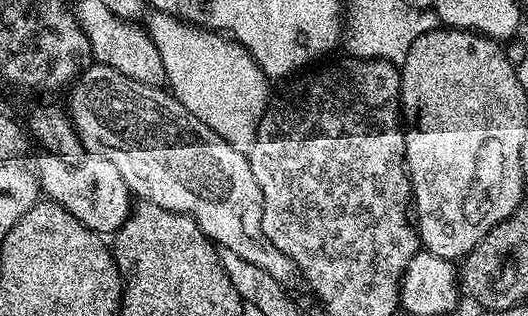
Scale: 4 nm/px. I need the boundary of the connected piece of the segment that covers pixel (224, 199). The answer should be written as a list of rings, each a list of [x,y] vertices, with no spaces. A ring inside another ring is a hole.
[[[91,64],[79,75],[78,80],[69,86],[70,105],[68,112],[82,140],[82,148],[87,154],[95,153],[109,159],[120,170],[124,183],[135,198],[151,201],[154,205],[168,211],[183,213],[193,219],[204,231],[209,241],[218,249],[228,248],[237,256],[254,263],[263,271],[268,271],[287,291],[294,291],[300,274],[296,263],[279,251],[272,239],[264,235],[264,207],[260,195],[260,183],[252,175],[250,158],[236,151],[232,143],[220,139],[192,111],[188,111],[178,102],[173,93],[162,87],[145,85],[136,79],[128,79],[110,65]]]

